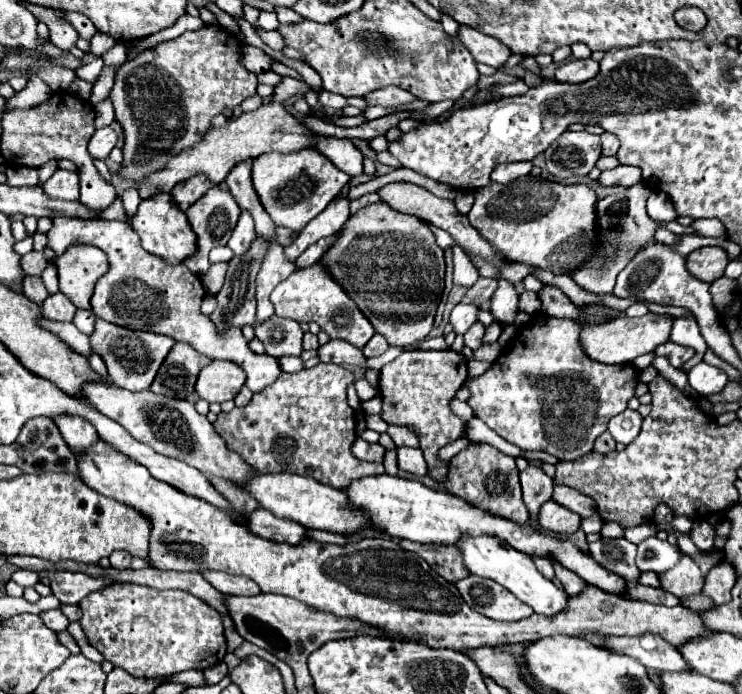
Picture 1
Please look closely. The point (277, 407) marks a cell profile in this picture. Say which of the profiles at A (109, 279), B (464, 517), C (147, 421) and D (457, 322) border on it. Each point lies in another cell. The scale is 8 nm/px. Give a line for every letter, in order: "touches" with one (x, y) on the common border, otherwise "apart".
A: touches (270, 384)
B: touches (363, 476)
C: touches (231, 450)
D: apart

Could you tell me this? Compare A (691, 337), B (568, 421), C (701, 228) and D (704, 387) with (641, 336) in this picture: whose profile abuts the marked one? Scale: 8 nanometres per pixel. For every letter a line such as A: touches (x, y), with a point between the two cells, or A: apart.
A: touches (671, 329)
B: touches (596, 359)
C: apart
D: apart

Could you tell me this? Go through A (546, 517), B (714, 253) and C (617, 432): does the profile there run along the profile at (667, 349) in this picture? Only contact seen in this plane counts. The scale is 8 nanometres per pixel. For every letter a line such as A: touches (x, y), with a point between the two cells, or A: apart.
A: apart
B: apart
C: apart

